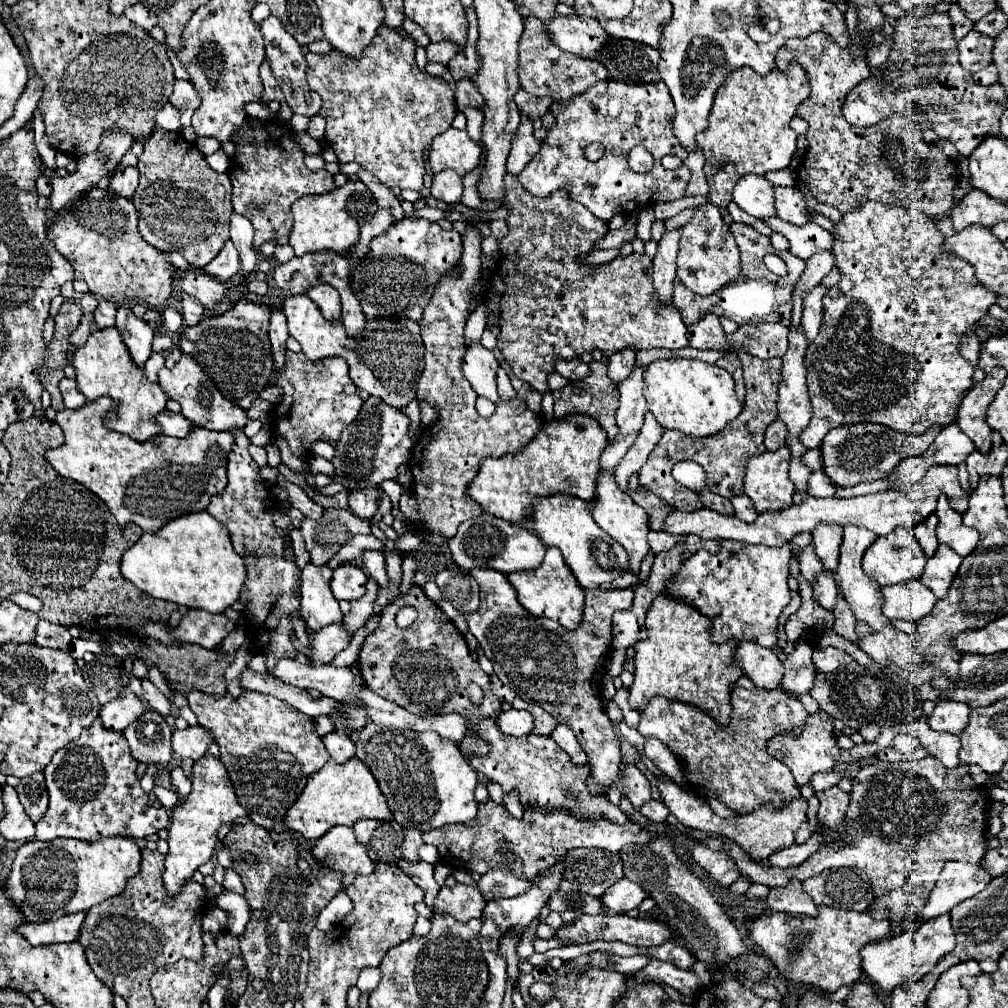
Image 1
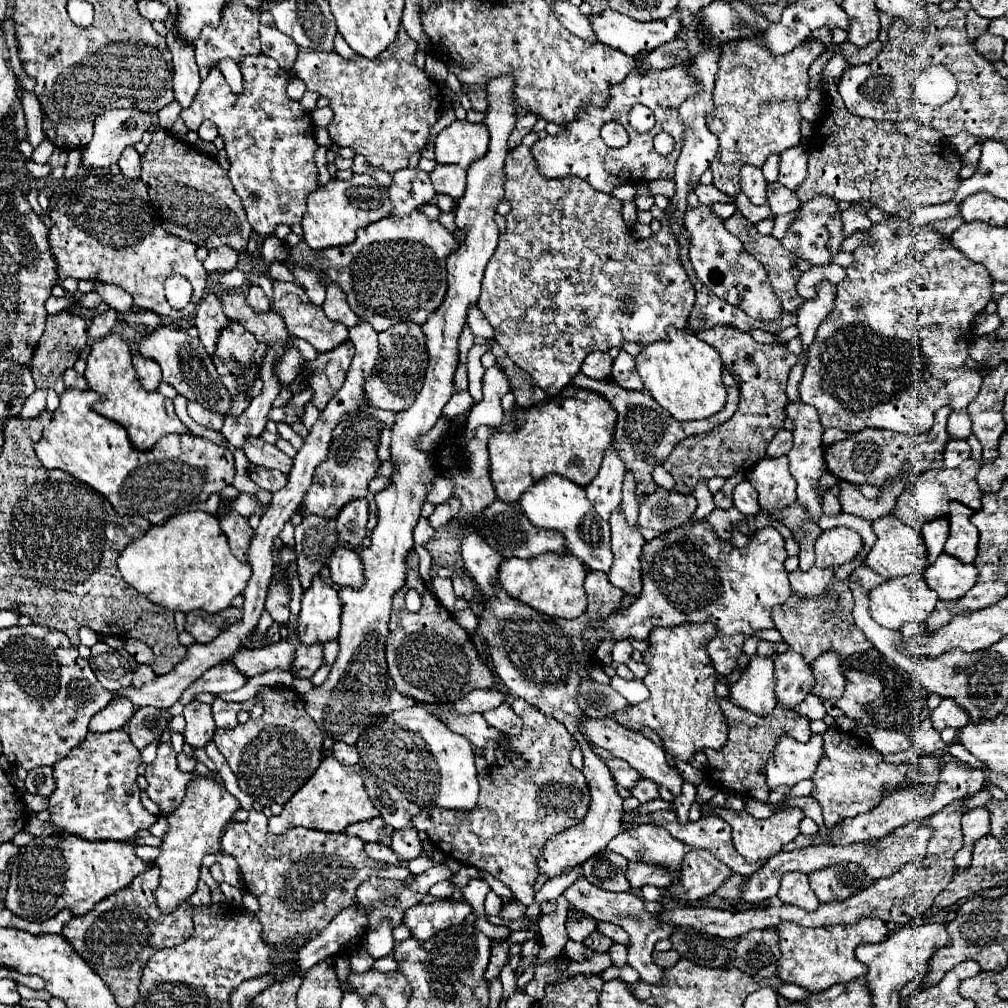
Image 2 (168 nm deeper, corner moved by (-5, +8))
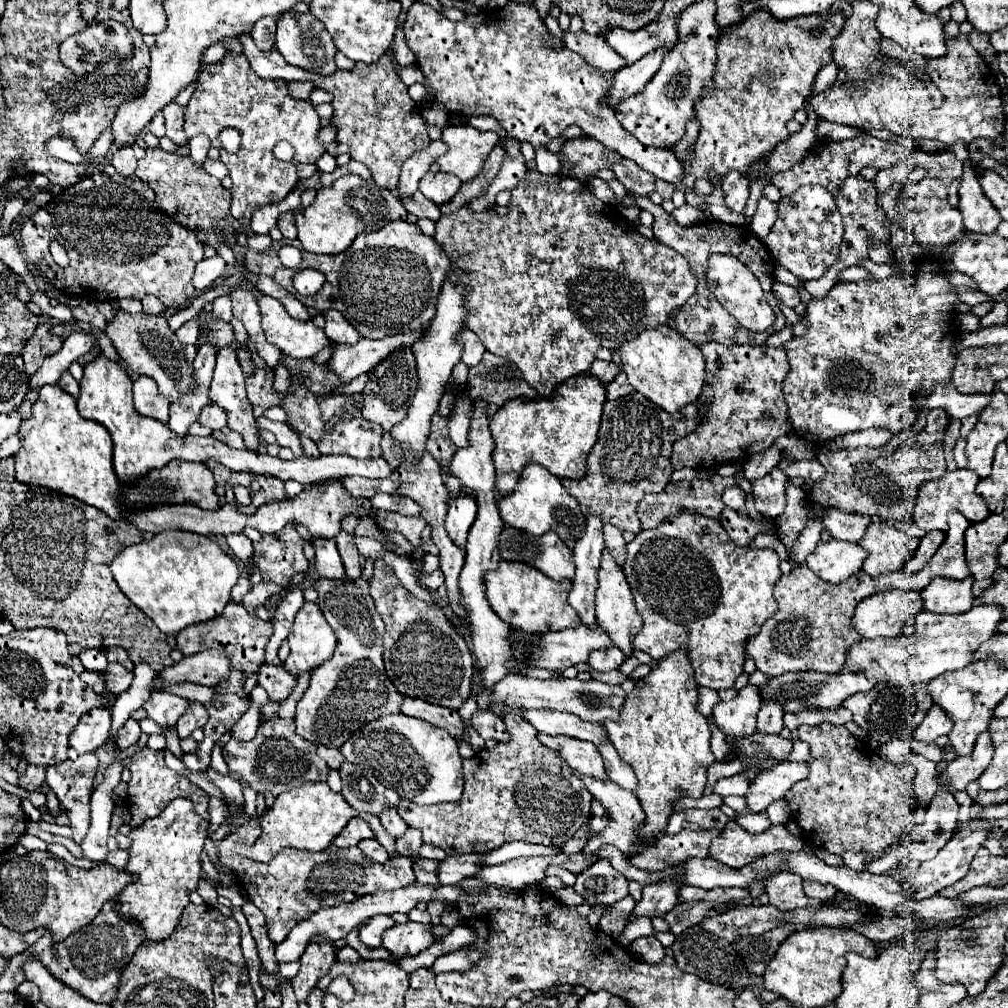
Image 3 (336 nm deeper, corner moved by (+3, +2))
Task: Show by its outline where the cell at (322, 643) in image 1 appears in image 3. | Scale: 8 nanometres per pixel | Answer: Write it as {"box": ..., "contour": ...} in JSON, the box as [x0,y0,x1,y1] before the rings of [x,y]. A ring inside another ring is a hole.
{"box":[257,665,297,701],"contour":[[[263,665],[257,673],[257,685],[269,693],[271,701],[283,701],[297,685],[297,677],[291,675],[283,665]]]}

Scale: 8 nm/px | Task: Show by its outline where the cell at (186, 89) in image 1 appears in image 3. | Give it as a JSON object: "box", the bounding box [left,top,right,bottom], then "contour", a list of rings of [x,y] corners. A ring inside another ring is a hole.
{"box":[185,53,325,227],"contour":[[[231,53],[201,71],[199,85],[185,107],[185,135],[189,139],[199,133],[209,135],[211,145],[221,153],[221,163],[229,169],[229,177],[233,181],[231,215],[243,227],[251,225],[255,209],[279,203],[295,189],[299,181],[297,165],[315,163],[325,153],[325,149],[317,143],[319,129],[319,115],[313,105],[291,97],[287,81],[263,79],[251,69],[247,57],[231,57]],[[223,127],[235,127],[243,135],[241,147],[235,155],[225,153],[217,139]],[[279,141],[289,141],[293,145],[295,155],[291,161],[281,161],[273,155],[273,147]]]}

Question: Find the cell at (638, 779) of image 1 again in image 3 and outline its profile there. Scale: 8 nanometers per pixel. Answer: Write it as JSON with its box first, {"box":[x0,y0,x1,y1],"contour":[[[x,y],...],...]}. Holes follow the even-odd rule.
{"box":[539,733,607,781],"contour":[[[539,733],[539,741],[549,749],[555,749],[563,755],[563,759],[583,775],[595,777],[599,781],[607,781],[607,771],[603,765],[603,757],[595,745],[571,737],[553,737]]]}

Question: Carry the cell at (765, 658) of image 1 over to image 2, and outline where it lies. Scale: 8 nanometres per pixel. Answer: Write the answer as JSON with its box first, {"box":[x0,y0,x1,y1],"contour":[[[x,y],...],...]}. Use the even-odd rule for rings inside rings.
{"box":[729,657,775,717],"contour":[[[753,657],[747,671],[729,687],[729,699],[755,715],[767,717],[775,709],[775,675],[773,661]]]}

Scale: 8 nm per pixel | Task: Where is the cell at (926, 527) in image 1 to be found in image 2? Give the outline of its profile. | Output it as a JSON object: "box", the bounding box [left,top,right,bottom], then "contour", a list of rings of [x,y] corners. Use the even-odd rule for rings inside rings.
{"box":[923,517,949,563],"contour":[[[943,517],[943,519],[935,519],[927,523],[923,527],[923,535],[927,543],[927,561],[935,563],[935,559],[943,553],[943,545],[949,535],[949,521]]]}

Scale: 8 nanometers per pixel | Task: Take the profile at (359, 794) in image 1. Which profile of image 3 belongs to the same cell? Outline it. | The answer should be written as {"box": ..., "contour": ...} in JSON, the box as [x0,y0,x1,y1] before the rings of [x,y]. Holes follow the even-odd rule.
{"box":[245,781,359,863],"contour":[[[325,781],[307,783],[299,789],[281,793],[275,799],[273,807],[265,811],[265,815],[261,817],[261,827],[263,827],[261,837],[245,853],[245,857],[267,863],[285,847],[297,847],[297,849],[309,849],[309,851],[325,849],[335,841],[335,837],[349,823],[349,819],[357,815],[359,813],[343,799],[343,795],[333,793]]]}

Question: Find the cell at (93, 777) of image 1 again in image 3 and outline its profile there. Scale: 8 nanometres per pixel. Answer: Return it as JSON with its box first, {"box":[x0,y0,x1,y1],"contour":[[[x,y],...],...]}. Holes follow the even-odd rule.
{"box":[47,751,99,843],"contour":[[[95,751],[79,755],[75,761],[67,759],[59,765],[47,767],[47,783],[53,789],[53,793],[57,795],[57,799],[61,801],[61,805],[65,807],[67,817],[71,819],[75,843],[81,843],[83,837],[89,831],[89,797],[91,797],[91,791],[93,791],[93,779],[97,775],[97,769],[99,769],[99,759],[95,757]]]}

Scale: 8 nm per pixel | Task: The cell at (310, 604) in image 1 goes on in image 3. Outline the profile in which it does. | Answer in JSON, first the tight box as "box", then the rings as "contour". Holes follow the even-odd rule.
{"box":[285,601,337,675],"contour":[[[307,601],[295,615],[295,623],[289,635],[291,653],[285,661],[289,673],[301,675],[327,661],[335,649],[337,637],[325,621],[317,603]]]}

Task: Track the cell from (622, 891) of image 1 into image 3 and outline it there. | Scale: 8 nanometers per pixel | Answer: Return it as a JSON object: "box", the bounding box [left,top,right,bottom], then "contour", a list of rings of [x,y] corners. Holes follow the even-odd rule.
{"box":[631,829,719,873],"contour":[[[687,829],[675,837],[663,835],[651,849],[631,857],[631,865],[647,873],[659,873],[667,867],[685,865],[693,857],[709,857],[709,845],[717,835],[719,831],[701,833]]]}

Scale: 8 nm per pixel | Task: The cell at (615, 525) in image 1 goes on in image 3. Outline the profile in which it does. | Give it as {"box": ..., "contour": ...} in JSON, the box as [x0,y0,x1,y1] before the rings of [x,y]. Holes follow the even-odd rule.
{"box":[595,549,643,657],"contour":[[[603,549],[601,555],[601,569],[599,569],[599,587],[597,587],[597,595],[595,595],[595,615],[597,615],[597,623],[607,629],[607,633],[611,635],[613,643],[623,649],[623,653],[627,653],[627,657],[631,657],[633,649],[631,649],[631,641],[635,637],[635,633],[639,633],[639,625],[643,625],[635,603],[633,603],[633,595],[631,589],[625,581],[623,569],[615,563],[613,555]]]}

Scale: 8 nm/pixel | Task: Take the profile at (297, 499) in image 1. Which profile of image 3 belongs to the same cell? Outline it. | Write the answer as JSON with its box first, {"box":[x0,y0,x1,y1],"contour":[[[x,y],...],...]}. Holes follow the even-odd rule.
{"box":[211,427,247,449],"contour":[[[223,427],[215,433],[211,433],[211,437],[215,437],[219,443],[223,443],[227,447],[233,447],[233,449],[247,449],[245,443],[243,443],[243,437],[239,437],[239,433],[231,431],[229,427]]]}

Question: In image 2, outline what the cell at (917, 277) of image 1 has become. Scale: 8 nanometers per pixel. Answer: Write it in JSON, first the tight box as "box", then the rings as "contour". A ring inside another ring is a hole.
{"box":[799,215,993,435],"contour":[[[891,215],[885,223],[873,225],[869,235],[871,235],[873,243],[863,245],[853,253],[855,263],[847,269],[847,277],[837,285],[837,303],[835,303],[831,315],[819,327],[815,341],[807,349],[807,365],[805,365],[803,379],[799,383],[799,395],[801,395],[803,403],[813,405],[819,411],[819,419],[825,429],[839,427],[845,431],[861,431],[865,427],[877,427],[877,429],[889,429],[889,431],[897,431],[897,433],[915,433],[915,435],[925,433],[931,429],[933,413],[939,407],[949,405],[953,409],[965,409],[967,403],[971,403],[971,399],[975,399],[975,395],[979,393],[983,377],[979,371],[967,367],[967,347],[969,347],[969,339],[971,339],[973,317],[979,311],[983,311],[985,305],[991,301],[993,279],[989,277],[989,273],[983,265],[965,259],[963,253],[957,251],[947,237],[943,237],[941,233],[931,229],[931,225],[923,225],[923,227],[915,229],[907,219]]]}

